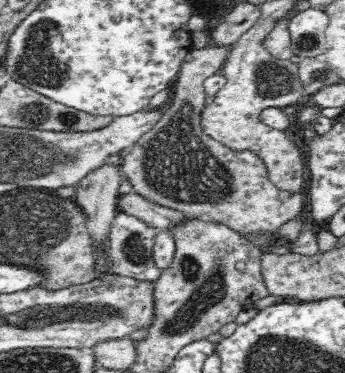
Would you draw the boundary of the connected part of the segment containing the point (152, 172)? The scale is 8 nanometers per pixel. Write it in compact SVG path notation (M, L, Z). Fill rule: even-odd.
M230 46L205 47L193 49L187 54L175 83L171 87L174 100L165 112L165 116L154 126L154 129L142 135L136 144L121 155L120 167L124 178L132 185L133 192L144 197L146 201L168 207L188 215L225 224L238 231L242 236L248 233L274 234L278 227L294 220L305 213L304 198L300 193L279 190L269 178L266 165L251 150L235 151L218 141L209 138L201 128L201 115L206 104L203 83L216 75L228 60Z

